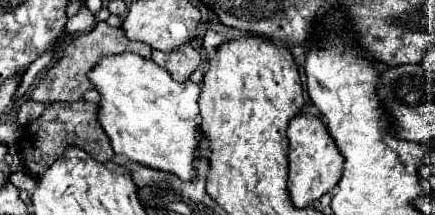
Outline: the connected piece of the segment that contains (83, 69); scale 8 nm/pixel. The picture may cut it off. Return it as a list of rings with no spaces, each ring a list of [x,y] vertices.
[[[99,21],[91,33],[83,33],[77,39],[73,39],[67,47],[63,47],[59,61],[51,69],[47,69],[45,75],[41,75],[41,81],[31,91],[31,99],[41,101],[41,103],[79,101],[79,99],[83,99],[83,95],[87,91],[95,89],[95,87],[91,87],[91,81],[87,79],[91,67],[95,67],[99,63],[99,59],[103,59],[103,57],[121,55],[125,51],[137,53],[143,59],[151,59],[151,47],[147,47],[147,45],[143,45],[139,41],[131,41],[131,39],[127,39],[123,35],[123,31],[119,27],[111,27],[107,21]]]

